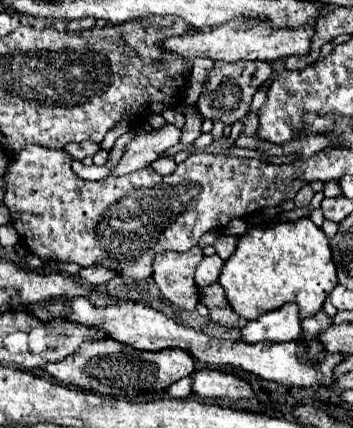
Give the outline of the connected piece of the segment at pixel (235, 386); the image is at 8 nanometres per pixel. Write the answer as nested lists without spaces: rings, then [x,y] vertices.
[[[199,369],[193,375],[193,393],[201,399],[251,399],[253,389],[247,387],[247,381],[241,377],[235,377],[229,371],[219,369]]]

